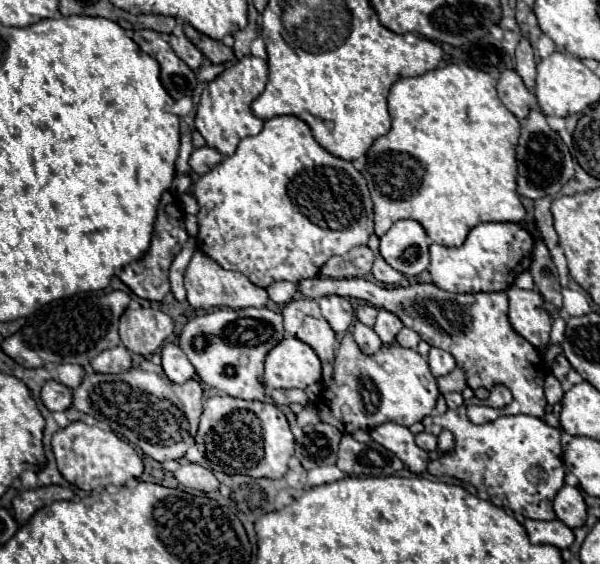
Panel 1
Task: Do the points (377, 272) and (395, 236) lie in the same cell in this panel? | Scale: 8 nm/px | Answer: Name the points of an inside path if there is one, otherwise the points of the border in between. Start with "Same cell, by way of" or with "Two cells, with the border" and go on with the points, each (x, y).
Two cells, with the border (379, 256), (382, 256), (385, 259), (385, 262), (388, 263), (390, 267), (393, 267), (393, 270), (399, 271), (402, 275), (405, 275), (405, 277)

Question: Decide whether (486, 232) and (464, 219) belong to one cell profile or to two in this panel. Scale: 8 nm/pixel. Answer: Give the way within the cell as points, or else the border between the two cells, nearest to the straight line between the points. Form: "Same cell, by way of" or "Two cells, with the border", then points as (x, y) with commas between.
Two cells, with the border (430, 242), (444, 245), (444, 247), (460, 247), (466, 240), (470, 229), (480, 225), (480, 223), (510, 222), (521, 224)

